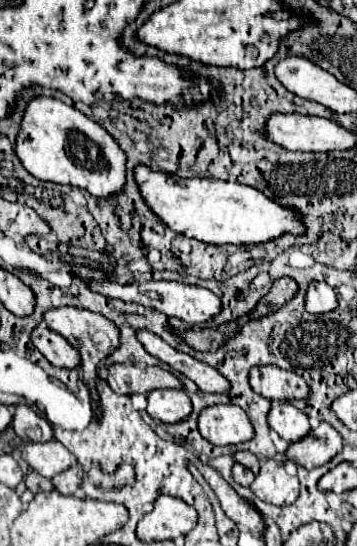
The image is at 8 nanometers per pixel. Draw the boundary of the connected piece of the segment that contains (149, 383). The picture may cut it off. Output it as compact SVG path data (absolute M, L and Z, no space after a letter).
M114 363L108 367L106 383L114 393L150 393L152 389L182 389L182 383L166 369L140 367L134 363Z

